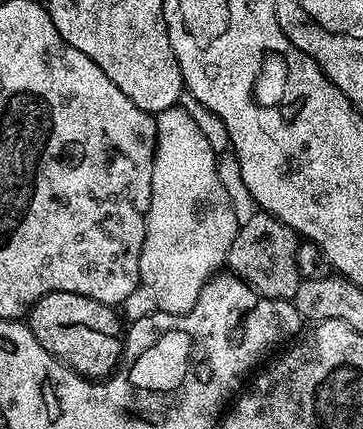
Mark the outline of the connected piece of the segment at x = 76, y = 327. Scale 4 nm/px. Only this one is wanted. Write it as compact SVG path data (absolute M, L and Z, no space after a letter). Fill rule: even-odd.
M51 292L29 309L27 325L51 356L58 358L64 366L70 366L82 378L107 378L121 360L122 319L114 307L94 298L79 296L75 292Z

